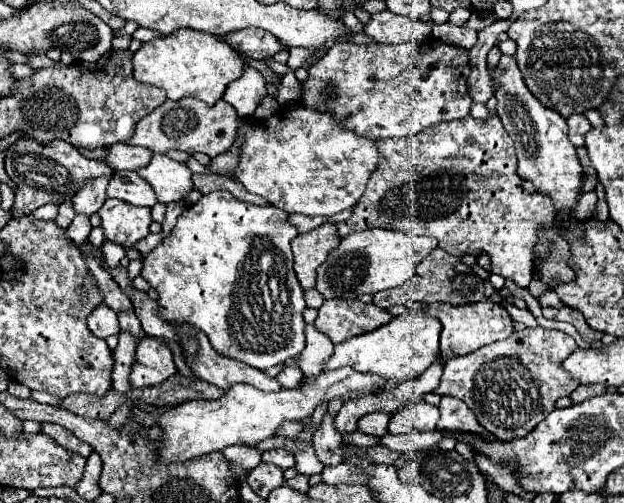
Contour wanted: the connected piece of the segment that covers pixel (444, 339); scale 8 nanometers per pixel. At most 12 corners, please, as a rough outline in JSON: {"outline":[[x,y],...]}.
{"outline":[[407,303],[443,323],[443,359],[507,339],[503,305]]}

